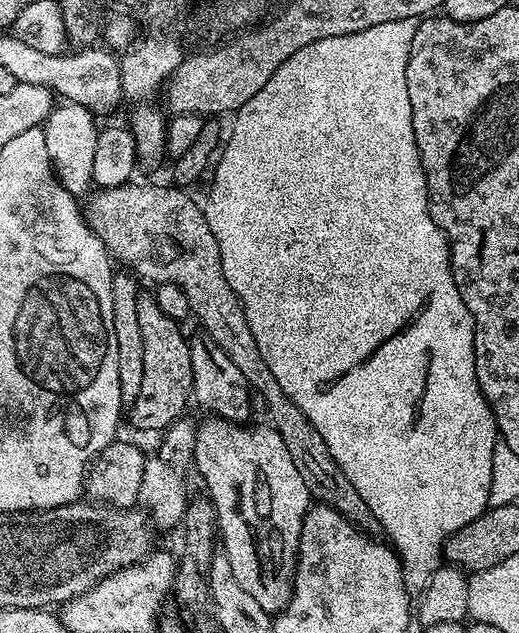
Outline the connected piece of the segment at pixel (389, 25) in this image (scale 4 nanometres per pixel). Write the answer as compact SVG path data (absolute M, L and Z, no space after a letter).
M413 18L375 22L361 32L317 40L293 52L293 56L269 76L269 84L234 111L235 123L214 163L215 179L203 206L203 214L221 252L225 280L229 280L229 288L233 288L239 297L253 340L257 340L257 348L261 348L261 356L269 366L269 372L273 372L273 380L277 380L281 392L301 408L309 424L321 432L325 448L333 452L333 460L337 460L341 472L349 476L349 484L357 488L357 496L361 496L369 512L373 512L378 529L387 533L386 541L399 556L405 588L412 596L422 595L427 581L439 569L444 542L488 509L493 452L501 440L491 405L477 384L475 321L469 308L465 308L465 300L461 300L461 292L457 292L457 284L451 275L451 248L447 245L447 236L429 212L427 177L413 136L405 68L416 25Z

